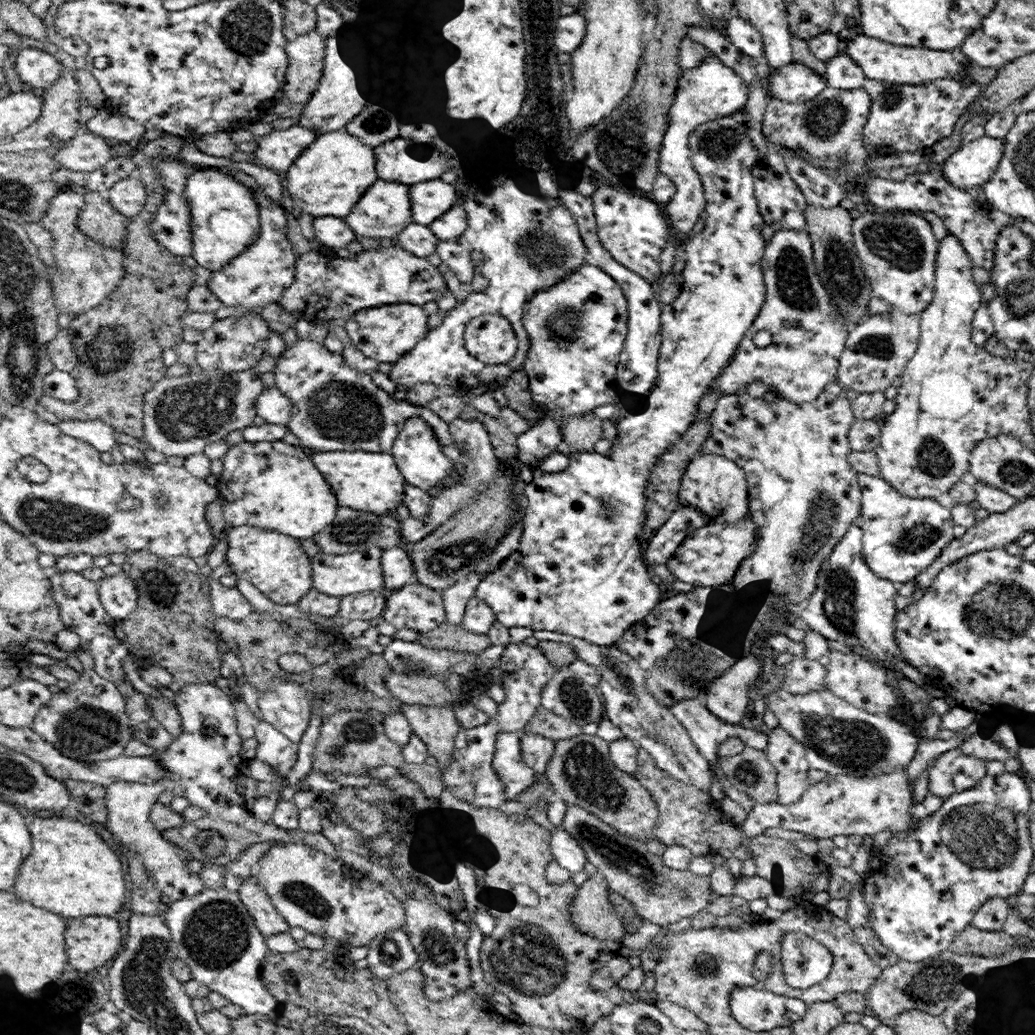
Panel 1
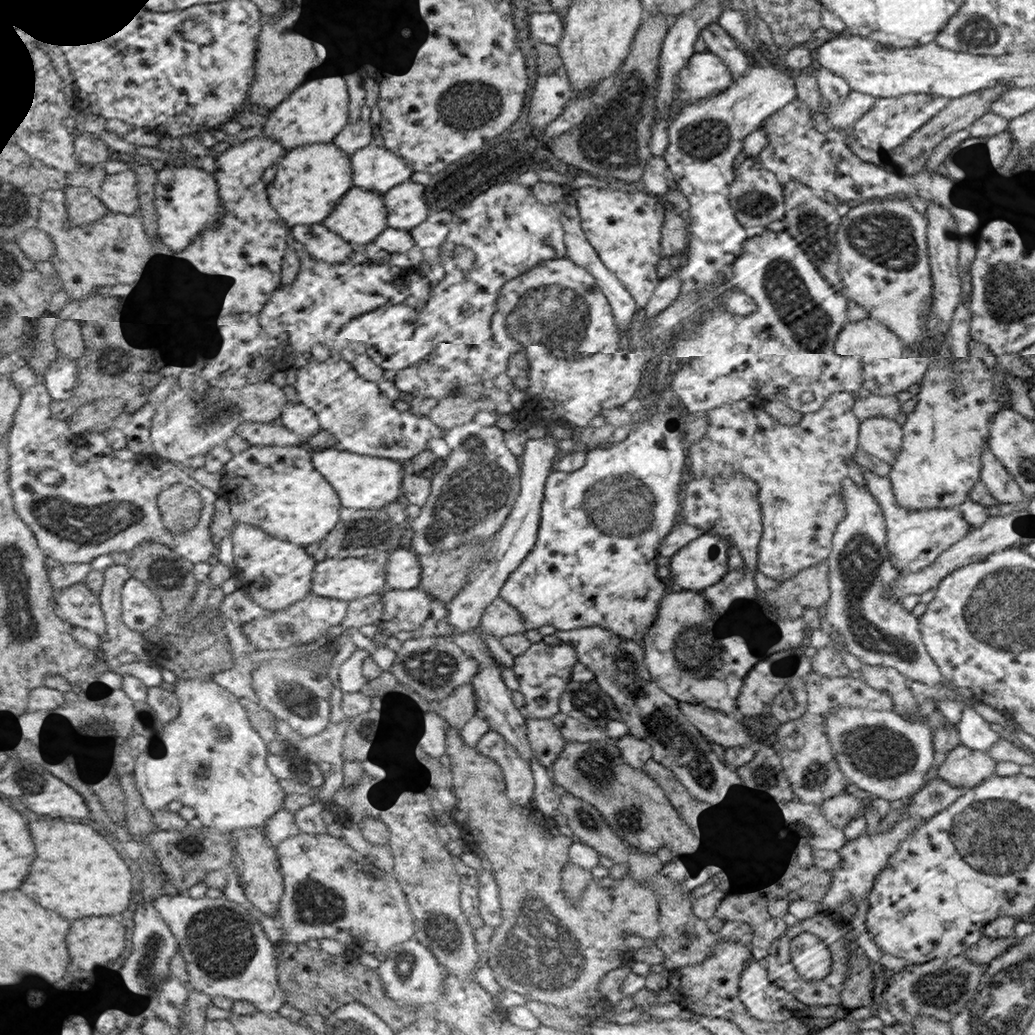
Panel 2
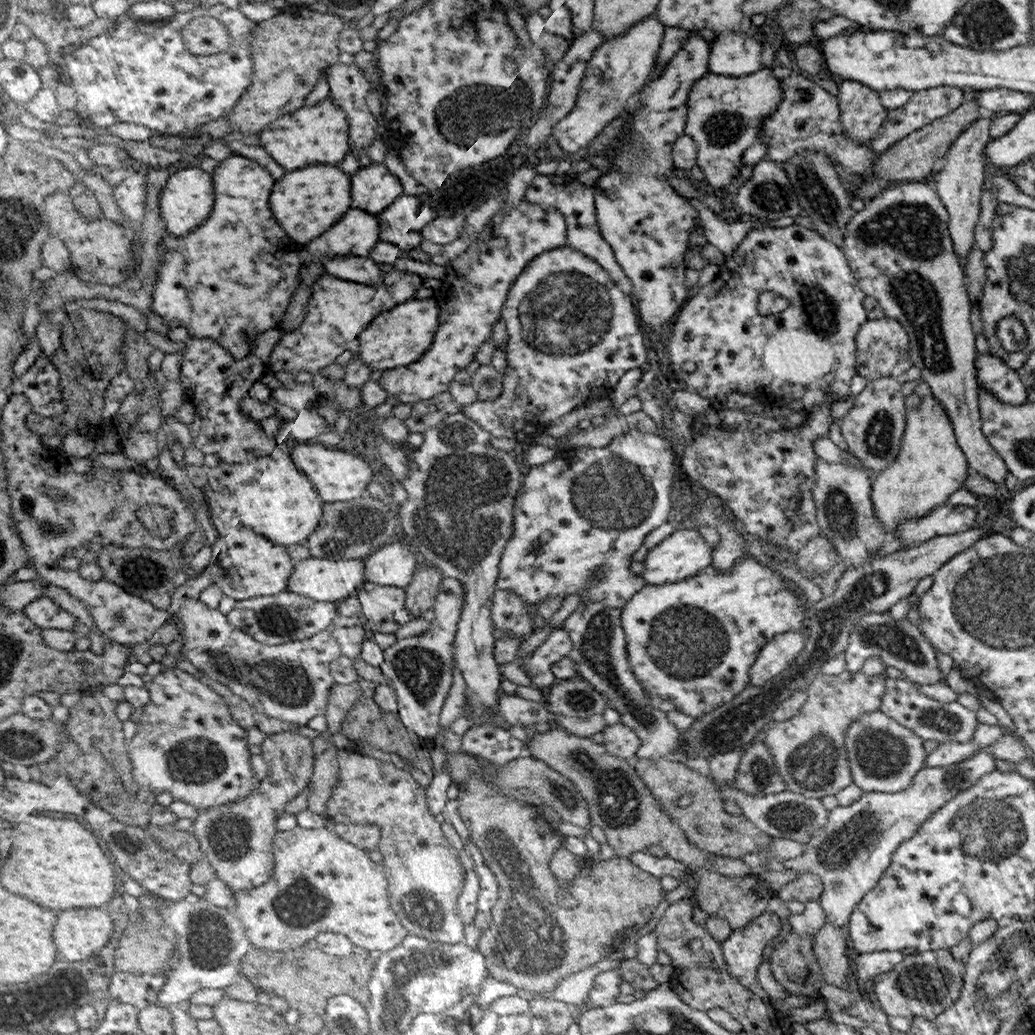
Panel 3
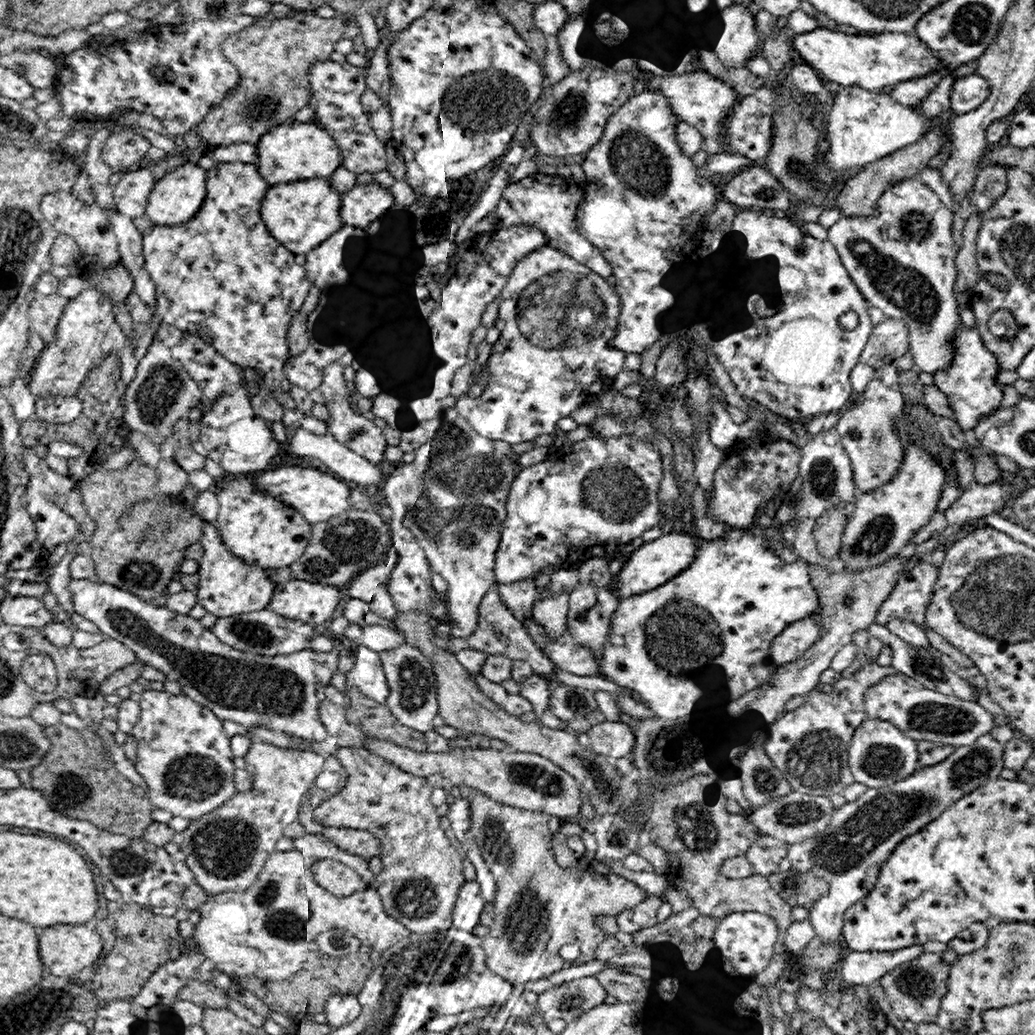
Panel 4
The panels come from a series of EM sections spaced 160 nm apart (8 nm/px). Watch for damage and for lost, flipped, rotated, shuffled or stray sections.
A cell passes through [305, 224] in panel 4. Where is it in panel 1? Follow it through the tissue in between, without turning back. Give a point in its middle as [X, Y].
[329, 180]

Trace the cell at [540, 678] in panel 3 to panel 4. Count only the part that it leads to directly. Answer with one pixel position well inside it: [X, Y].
[551, 611]

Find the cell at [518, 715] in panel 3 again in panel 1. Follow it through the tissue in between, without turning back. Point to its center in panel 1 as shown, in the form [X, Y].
[538, 751]

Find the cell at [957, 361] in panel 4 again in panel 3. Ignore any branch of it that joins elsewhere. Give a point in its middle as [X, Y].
[993, 373]

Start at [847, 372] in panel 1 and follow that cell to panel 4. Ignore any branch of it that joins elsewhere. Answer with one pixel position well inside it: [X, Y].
[891, 339]

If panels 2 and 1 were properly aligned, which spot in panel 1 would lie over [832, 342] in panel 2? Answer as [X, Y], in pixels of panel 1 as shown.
[846, 342]

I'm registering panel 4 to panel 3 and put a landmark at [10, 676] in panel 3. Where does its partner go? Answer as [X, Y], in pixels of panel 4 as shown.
[13, 679]

